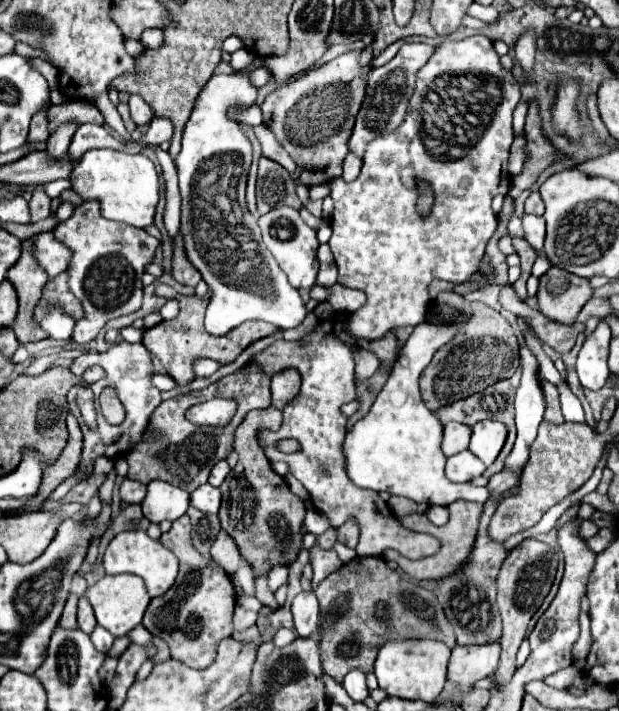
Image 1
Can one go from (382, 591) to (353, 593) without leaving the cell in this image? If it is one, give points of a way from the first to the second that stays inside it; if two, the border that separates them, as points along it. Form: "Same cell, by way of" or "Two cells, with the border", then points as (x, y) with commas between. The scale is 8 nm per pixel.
Same cell, by way of (368, 586)

